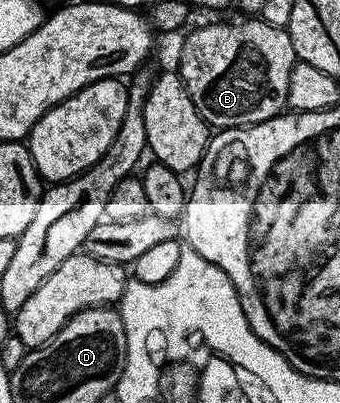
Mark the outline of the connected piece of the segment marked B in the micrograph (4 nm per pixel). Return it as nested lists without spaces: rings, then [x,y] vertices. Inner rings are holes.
[[[260,20],[213,22],[185,38],[179,73],[201,118],[217,130],[254,126],[276,118],[289,101],[291,72],[299,59],[288,29]]]

